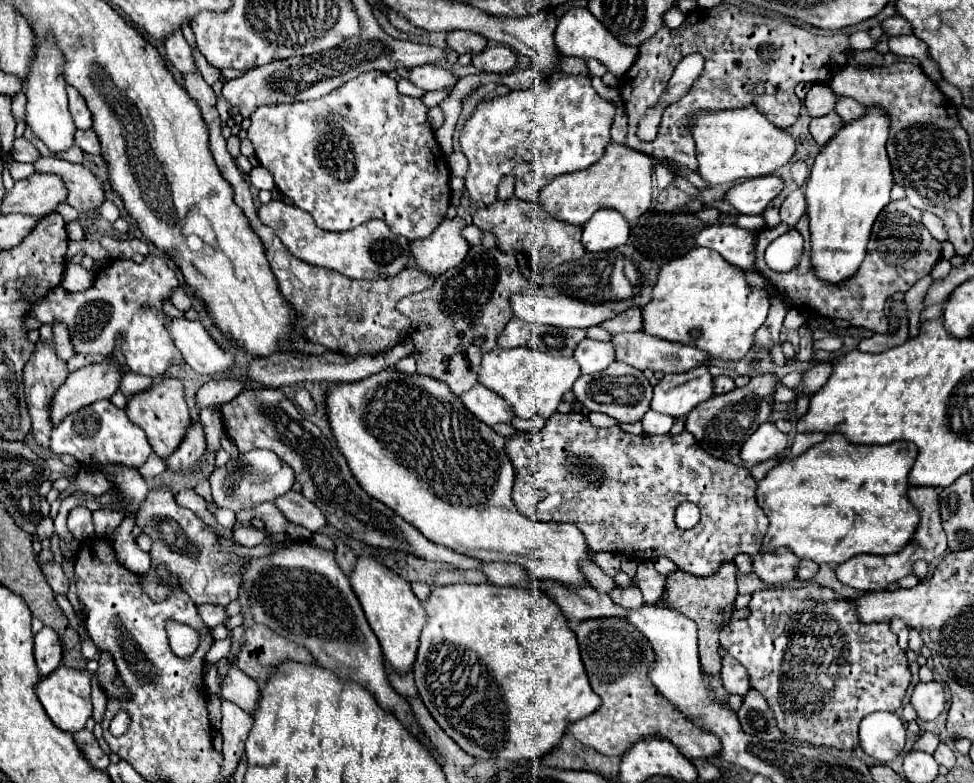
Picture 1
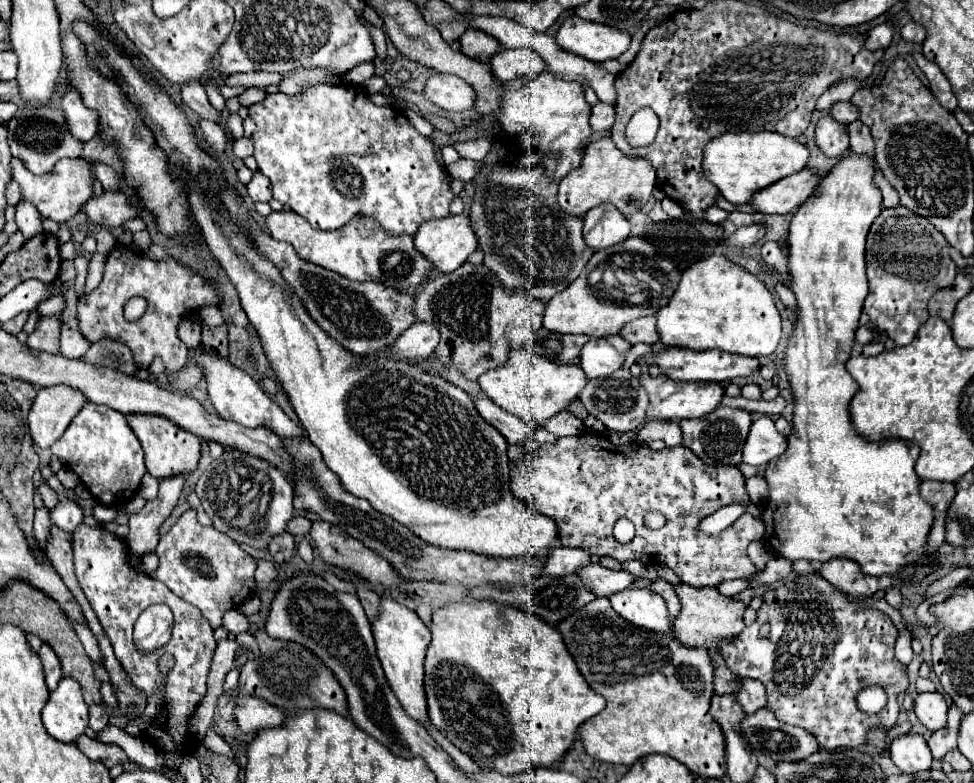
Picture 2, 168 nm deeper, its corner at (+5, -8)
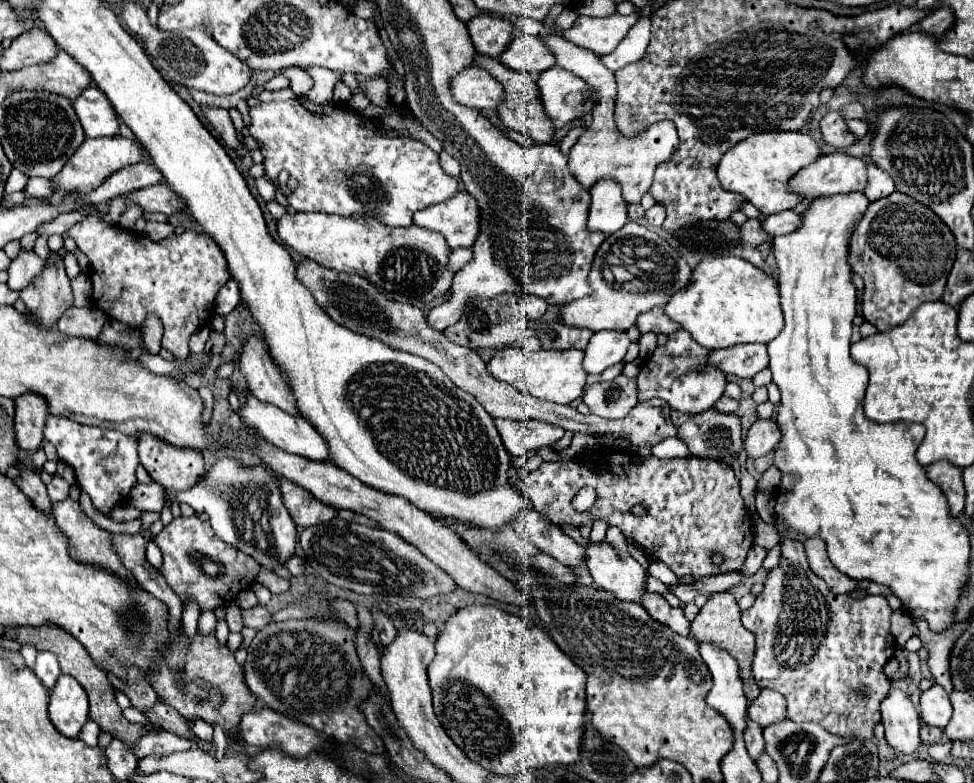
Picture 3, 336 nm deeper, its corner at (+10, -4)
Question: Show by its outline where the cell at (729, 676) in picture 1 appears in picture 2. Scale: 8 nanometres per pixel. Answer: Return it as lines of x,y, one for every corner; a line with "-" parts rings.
739,678
735,696
737,696
737,702
741,704
741,708
745,710
745,714
751,714
765,706
765,688
761,682
757,682
753,678

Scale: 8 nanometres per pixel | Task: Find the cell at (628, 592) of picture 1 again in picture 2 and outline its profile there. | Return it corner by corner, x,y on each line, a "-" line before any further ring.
599,564
585,566
583,570
579,570
579,576
581,576
585,588
589,588
599,598
609,598
611,594
625,590
635,580
635,576
625,570
613,572

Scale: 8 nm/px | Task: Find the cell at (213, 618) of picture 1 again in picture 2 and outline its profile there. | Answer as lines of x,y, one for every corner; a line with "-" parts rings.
231,608
229,612
225,612
225,616
223,616
223,624
221,624
225,630
229,630
229,632
233,632
233,634
241,634
241,632
245,632
247,628
249,628
249,624
247,624
247,616
243,616
237,608

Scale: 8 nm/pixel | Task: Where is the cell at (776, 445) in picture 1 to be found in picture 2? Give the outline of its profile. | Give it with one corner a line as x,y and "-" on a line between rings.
763,416
751,424
747,442
743,446
743,462
751,466
769,464
787,450
787,438
775,430
769,416

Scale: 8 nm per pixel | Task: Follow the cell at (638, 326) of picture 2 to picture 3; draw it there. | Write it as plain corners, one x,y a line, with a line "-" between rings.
652,308
652,310
646,312
644,316
640,316
636,326
640,328
642,334
646,334
646,332
656,332
656,334
664,332
664,334
672,334
672,332
676,332
676,330
680,328
674,320
670,320
670,318
664,314
662,308

